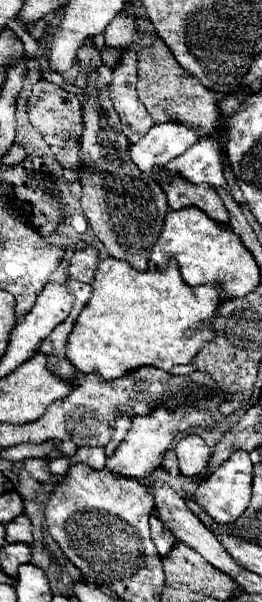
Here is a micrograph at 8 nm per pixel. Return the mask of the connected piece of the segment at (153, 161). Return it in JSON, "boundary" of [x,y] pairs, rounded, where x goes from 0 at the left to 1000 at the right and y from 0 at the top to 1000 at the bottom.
{"boundary":[[[683,203],[592,206],[523,239],[500,239],[500,266],[531,276],[531,282],[561,286],[691,259],[760,229],[767,226],[744,223],[744,213],[706,206],[691,209]]]}

